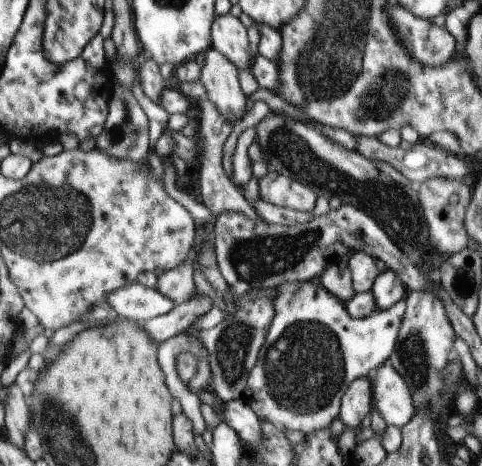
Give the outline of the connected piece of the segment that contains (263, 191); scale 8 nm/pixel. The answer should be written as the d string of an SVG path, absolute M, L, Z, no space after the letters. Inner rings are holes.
M269 168L267 175L259 180L259 186L260 198L277 207L286 207L297 211L311 211L311 208L314 207L314 202L316 202L316 197L309 187L301 184L301 182L287 178L287 176L282 176L273 168Z

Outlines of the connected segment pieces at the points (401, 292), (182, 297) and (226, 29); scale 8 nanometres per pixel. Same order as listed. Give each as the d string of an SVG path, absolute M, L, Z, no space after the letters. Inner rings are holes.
M390 269L381 272L372 283L370 290L375 310L391 309L399 300L405 298L407 289L400 282L396 273Z
M191 247L187 259L175 269L165 271L158 277L156 290L165 297L172 299L177 305L188 302L195 296L195 280L193 270L198 258L197 252Z
M233 14L217 18L212 29L212 46L232 60L240 72L250 72L258 58L251 50L247 27Z

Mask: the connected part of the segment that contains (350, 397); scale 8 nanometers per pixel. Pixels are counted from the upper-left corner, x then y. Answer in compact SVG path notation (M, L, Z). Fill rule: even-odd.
M368 376L355 378L341 398L338 417L345 429L356 431L364 416L372 410Z

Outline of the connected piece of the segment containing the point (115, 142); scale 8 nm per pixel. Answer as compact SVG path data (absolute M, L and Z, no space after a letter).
M113 85L109 119L104 132L97 138L97 148L119 159L143 161L149 154L149 118L139 105L131 89Z

